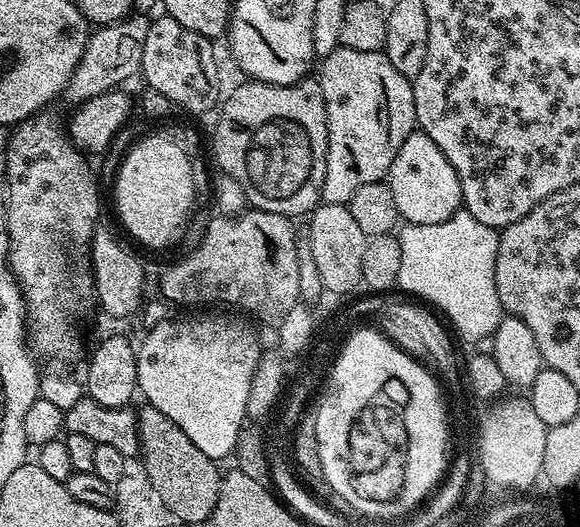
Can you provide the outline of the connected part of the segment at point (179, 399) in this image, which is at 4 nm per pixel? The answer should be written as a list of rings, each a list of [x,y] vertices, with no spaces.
[[[195,313],[192,319],[175,319],[175,317],[168,317],[162,323],[152,326],[147,331],[148,335],[143,340],[138,340],[137,350],[135,356],[137,357],[137,381],[139,382],[138,394],[144,395],[146,402],[152,407],[161,409],[161,413],[165,413],[165,417],[169,417],[169,421],[173,421],[173,425],[178,425],[187,436],[189,441],[193,441],[193,445],[197,445],[197,449],[201,449],[201,453],[205,453],[205,457],[216,461],[223,461],[227,454],[229,456],[236,450],[238,439],[241,432],[244,430],[243,419],[248,418],[247,402],[249,401],[249,385],[251,378],[255,372],[255,367],[259,364],[261,358],[261,350],[255,344],[255,339],[251,335],[246,335],[243,332],[242,318],[230,319],[230,314],[219,313],[223,315],[199,315],[203,313]]]

